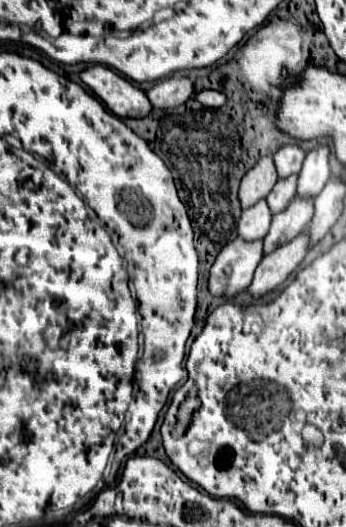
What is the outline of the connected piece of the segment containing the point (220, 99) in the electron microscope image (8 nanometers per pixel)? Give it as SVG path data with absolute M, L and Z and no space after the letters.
M212 89L196 93L194 99L200 101L204 107L222 107L226 103L226 95L220 93L220 91L212 91Z

